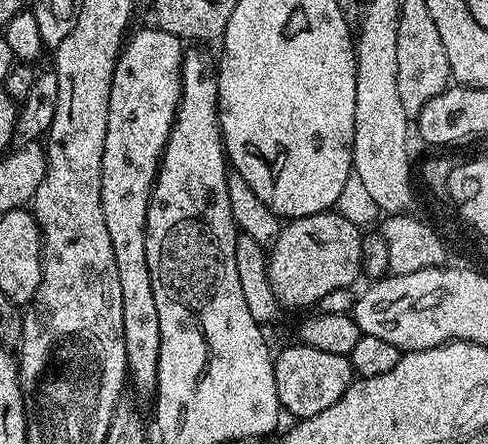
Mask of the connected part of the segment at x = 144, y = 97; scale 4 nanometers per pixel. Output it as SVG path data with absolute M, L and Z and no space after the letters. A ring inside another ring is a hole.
M157 28L142 30L134 38L130 54L118 55L118 63L110 85L108 100L108 132L104 136L104 164L100 176L100 200L104 208L104 224L108 224L108 236L112 240L112 252L116 252L116 272L120 272L120 292L124 300L124 344L126 345L126 369L129 381L134 382L133 393L139 399L153 399L158 393L158 365L160 364L160 315L156 312L156 296L152 296L152 276L146 259L146 217L154 177L162 163L162 153L170 139L174 118L182 99L183 39Z

